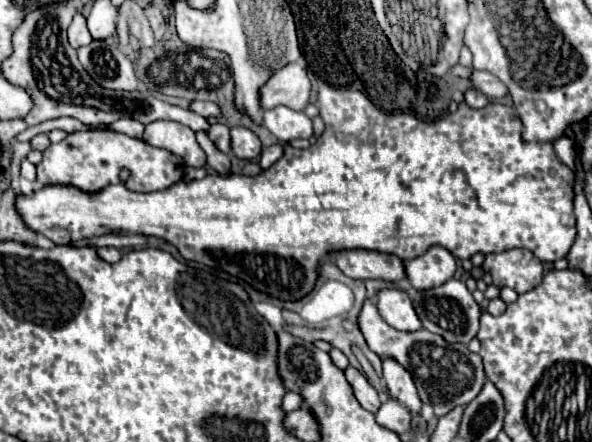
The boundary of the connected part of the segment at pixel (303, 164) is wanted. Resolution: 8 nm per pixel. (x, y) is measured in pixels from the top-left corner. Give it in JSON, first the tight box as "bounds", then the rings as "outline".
{"bounds":[16,86,576,300],"outline":[[[322,86],[318,92],[318,102],[316,102],[320,116],[326,124],[324,134],[316,140],[314,146],[308,150],[296,150],[296,148],[284,148],[284,156],[272,164],[270,170],[264,170],[258,176],[244,176],[244,174],[208,174],[202,180],[192,180],[192,182],[178,182],[166,190],[160,192],[150,192],[150,194],[140,194],[140,192],[130,192],[124,184],[116,186],[106,186],[104,190],[96,194],[86,194],[78,188],[72,186],[44,186],[36,190],[32,196],[18,196],[16,198],[16,208],[22,214],[24,222],[36,230],[48,236],[56,244],[70,244],[70,240],[80,240],[80,238],[92,238],[92,236],[102,236],[110,234],[114,230],[130,232],[130,234],[146,234],[154,238],[164,238],[166,242],[174,244],[180,254],[186,260],[200,262],[208,268],[214,268],[218,272],[232,272],[232,278],[244,280],[246,284],[254,286],[260,292],[266,292],[274,298],[282,300],[298,300],[304,298],[308,292],[312,292],[314,282],[316,282],[316,270],[318,270],[318,258],[322,258],[328,252],[336,250],[350,250],[350,248],[368,248],[384,254],[396,254],[400,260],[412,260],[420,254],[424,254],[432,244],[440,244],[446,250],[452,252],[454,258],[466,260],[474,254],[490,254],[490,252],[506,252],[512,248],[526,248],[534,256],[538,256],[542,262],[554,262],[562,256],[568,254],[568,250],[574,244],[576,238],[576,216],[574,216],[574,172],[566,166],[560,164],[560,158],[554,152],[552,142],[526,142],[522,138],[522,122],[518,112],[512,106],[504,104],[488,104],[482,110],[474,110],[466,106],[464,102],[458,104],[458,110],[454,114],[448,114],[436,122],[424,122],[416,118],[414,114],[408,112],[398,112],[398,114],[384,114],[378,110],[362,92],[358,90],[348,90],[348,88],[332,88],[332,86]]]}

